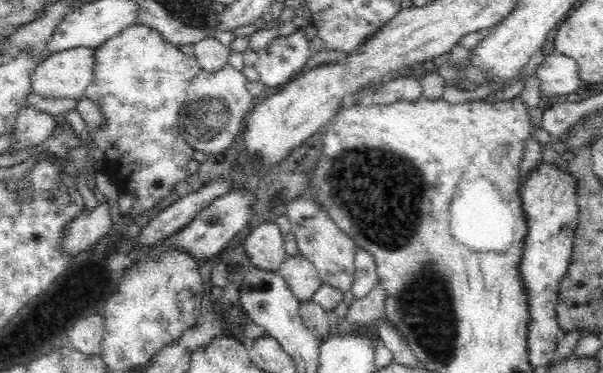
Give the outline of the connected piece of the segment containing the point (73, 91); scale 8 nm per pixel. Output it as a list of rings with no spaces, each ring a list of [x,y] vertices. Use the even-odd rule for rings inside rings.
[[[70,48],[60,50],[36,64],[34,72],[30,74],[30,92],[39,94],[42,98],[72,98],[77,101],[83,98],[86,87],[92,82],[92,70],[94,69],[93,48]]]

